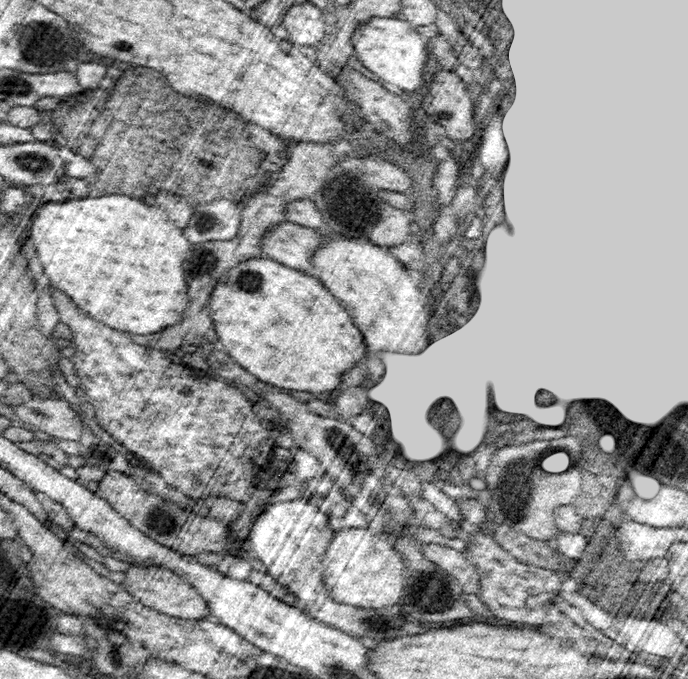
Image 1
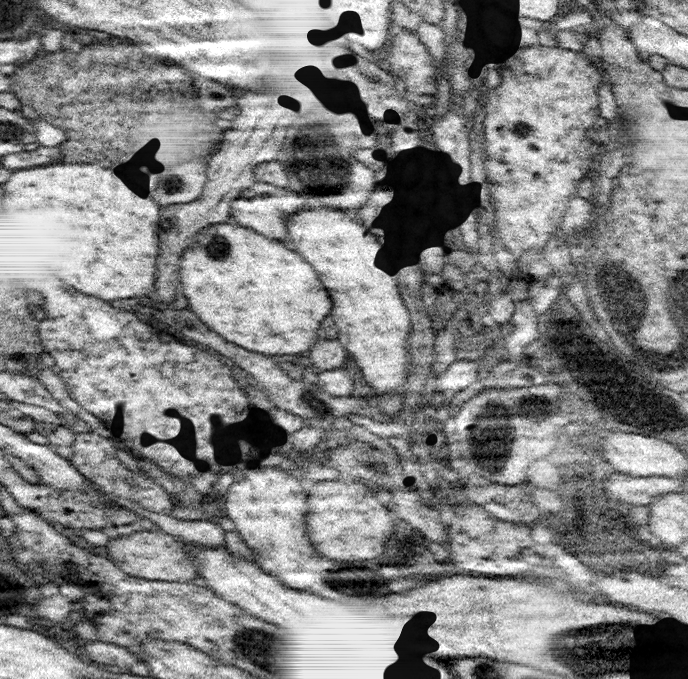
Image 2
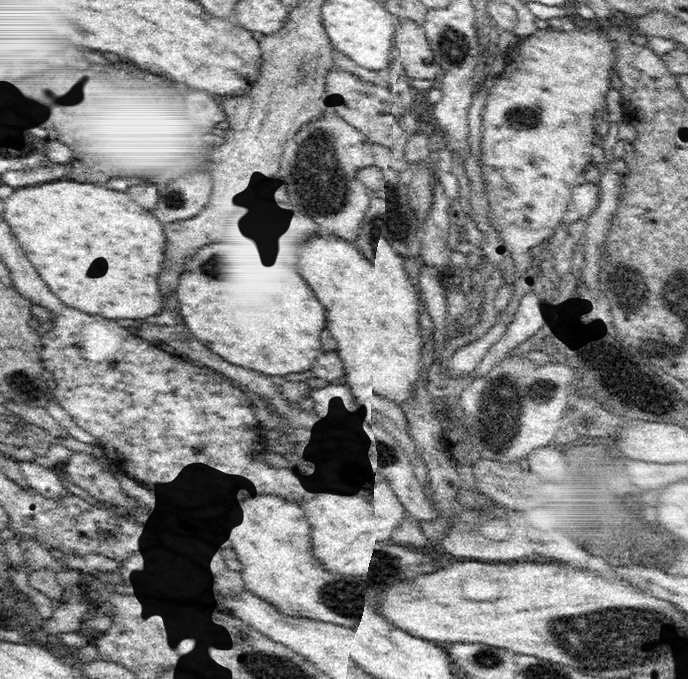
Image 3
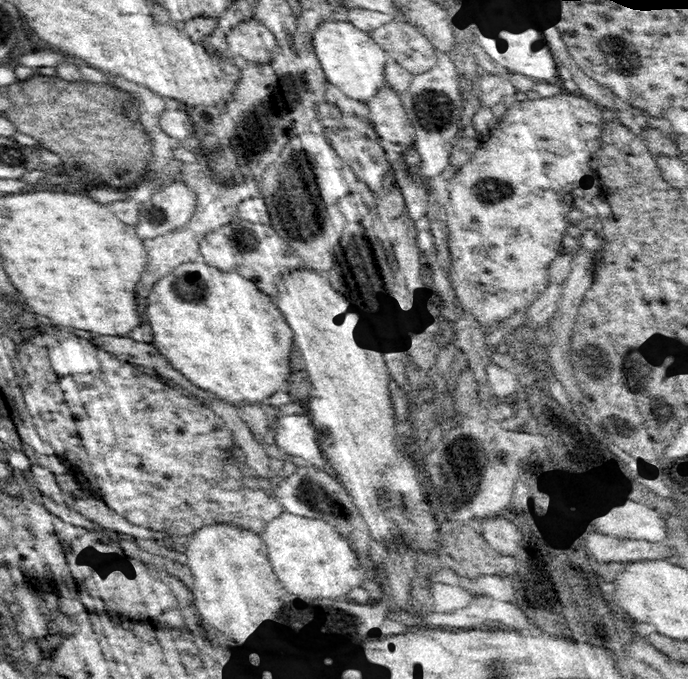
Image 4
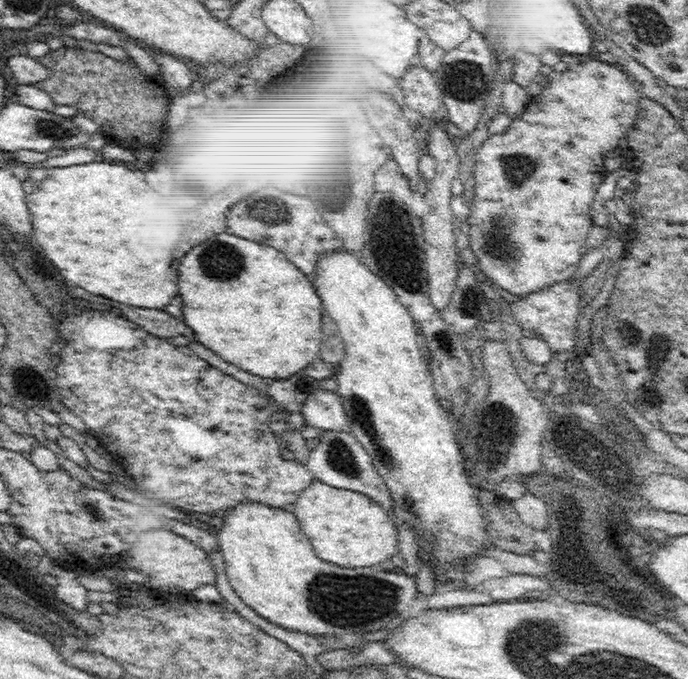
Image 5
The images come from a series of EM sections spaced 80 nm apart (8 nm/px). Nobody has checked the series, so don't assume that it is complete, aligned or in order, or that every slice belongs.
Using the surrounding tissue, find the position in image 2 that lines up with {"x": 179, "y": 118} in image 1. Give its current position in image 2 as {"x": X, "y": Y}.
{"x": 139, "y": 80}

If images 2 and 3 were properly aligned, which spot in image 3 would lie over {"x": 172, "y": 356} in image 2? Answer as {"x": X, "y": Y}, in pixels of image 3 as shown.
{"x": 170, "y": 372}

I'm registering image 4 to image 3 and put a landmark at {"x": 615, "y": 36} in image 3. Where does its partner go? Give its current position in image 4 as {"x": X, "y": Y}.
{"x": 594, "y": 108}

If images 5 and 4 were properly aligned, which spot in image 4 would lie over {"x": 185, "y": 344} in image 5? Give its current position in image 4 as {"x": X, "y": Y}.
{"x": 154, "y": 374}

